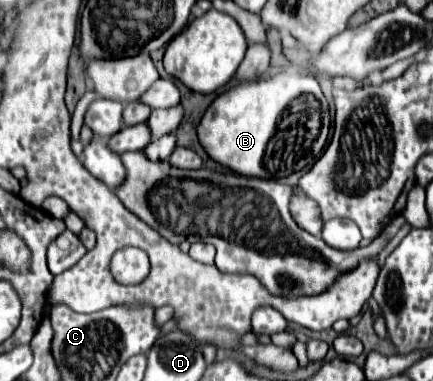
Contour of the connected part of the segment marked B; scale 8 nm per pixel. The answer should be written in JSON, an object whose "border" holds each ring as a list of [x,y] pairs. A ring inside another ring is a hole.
{"border":[[[278,73],[266,79],[240,83],[220,93],[210,103],[198,125],[198,139],[214,161],[236,173],[262,179],[282,179],[300,171],[306,163],[312,165],[320,157],[328,139],[328,129],[328,101],[318,81],[300,73]],[[322,127],[324,143],[318,143],[316,139],[322,135]]]}

